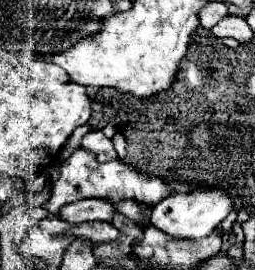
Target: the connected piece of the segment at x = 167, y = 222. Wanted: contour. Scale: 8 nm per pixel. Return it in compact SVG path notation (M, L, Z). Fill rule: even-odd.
M197 187L197 191L193 189L189 193L175 193L157 203L157 207L151 209L149 221L151 225L161 227L161 231L165 231L175 239L199 239L209 235L227 217L231 209L233 201L229 191L219 187Z

